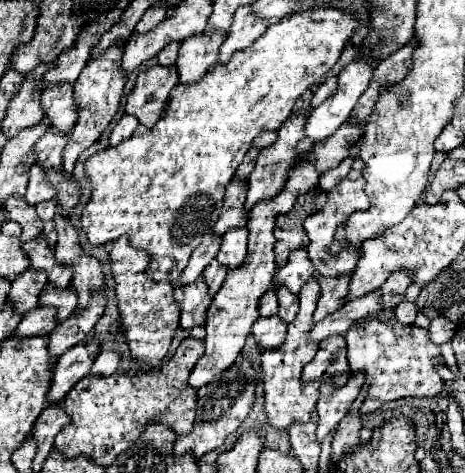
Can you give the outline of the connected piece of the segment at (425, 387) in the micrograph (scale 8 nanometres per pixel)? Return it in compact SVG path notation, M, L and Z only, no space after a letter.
M371 319L365 323L355 323L347 333L347 359L353 371L365 371L365 381L373 387L375 385L375 393L367 395L367 399L363 401L361 407L361 415L371 413L375 409L379 409L385 401L395 401L401 397L435 397L445 389L445 383L441 381L439 373L435 371L435 361L441 359L441 347L429 341L429 331L427 329L419 329L415 325L403 325L397 319L389 319L389 321L379 321L379 319Z

